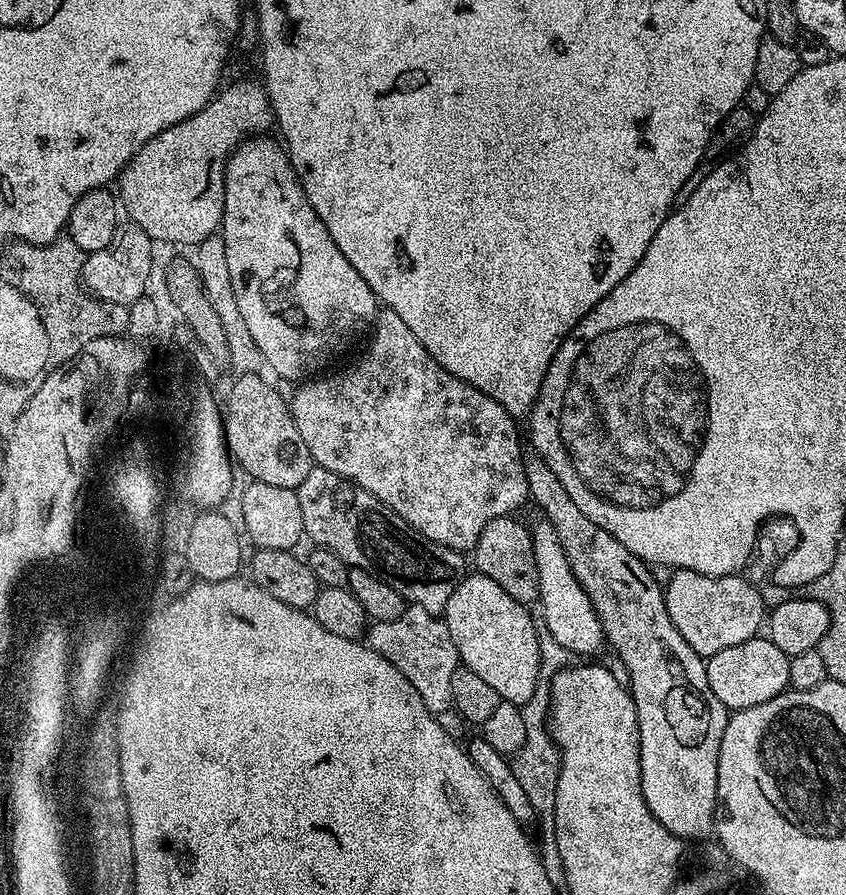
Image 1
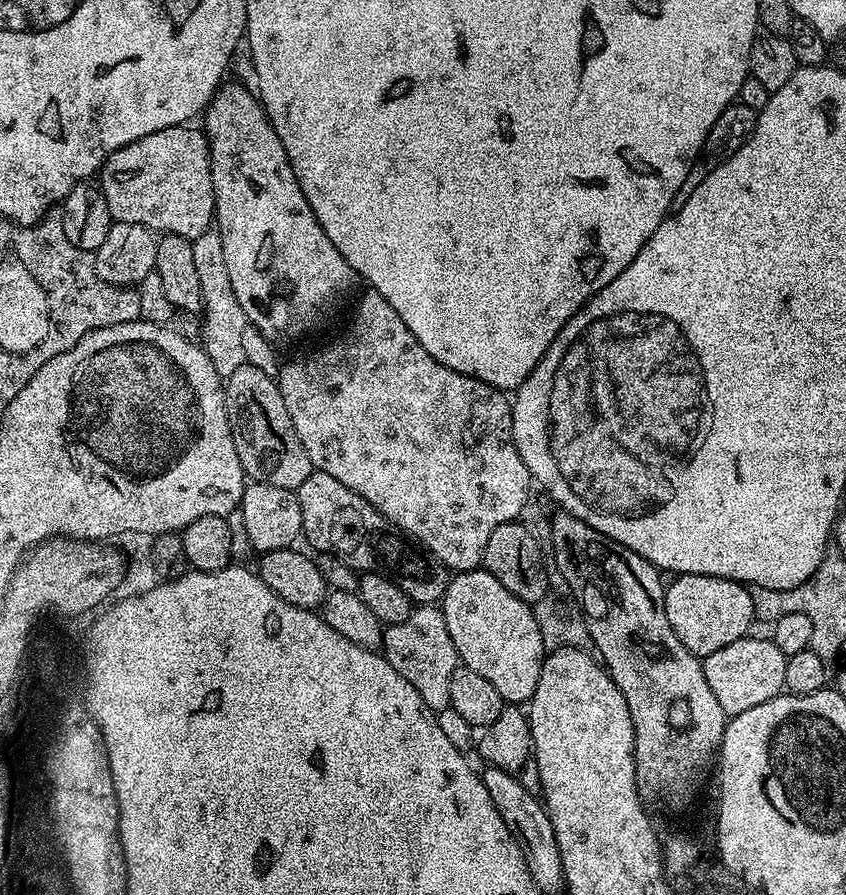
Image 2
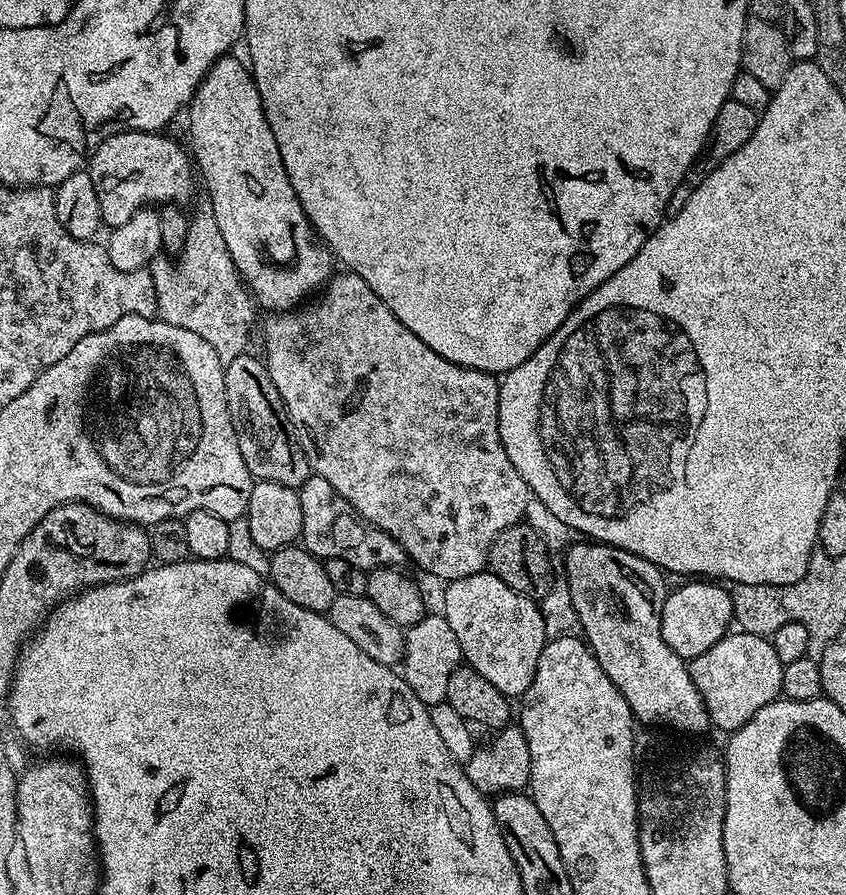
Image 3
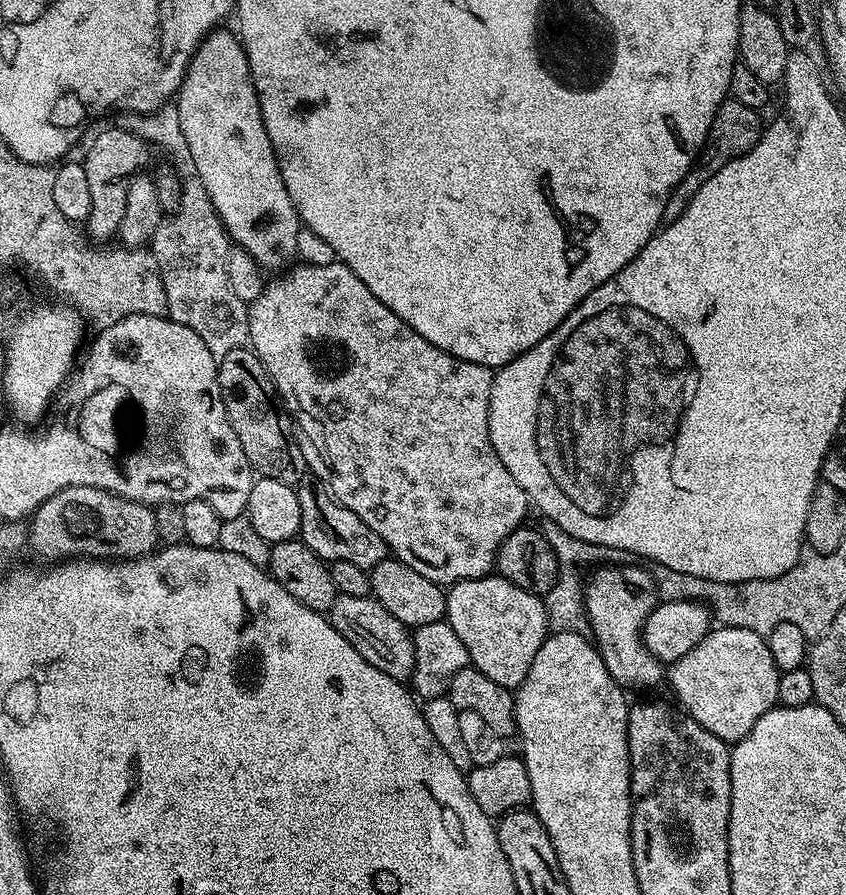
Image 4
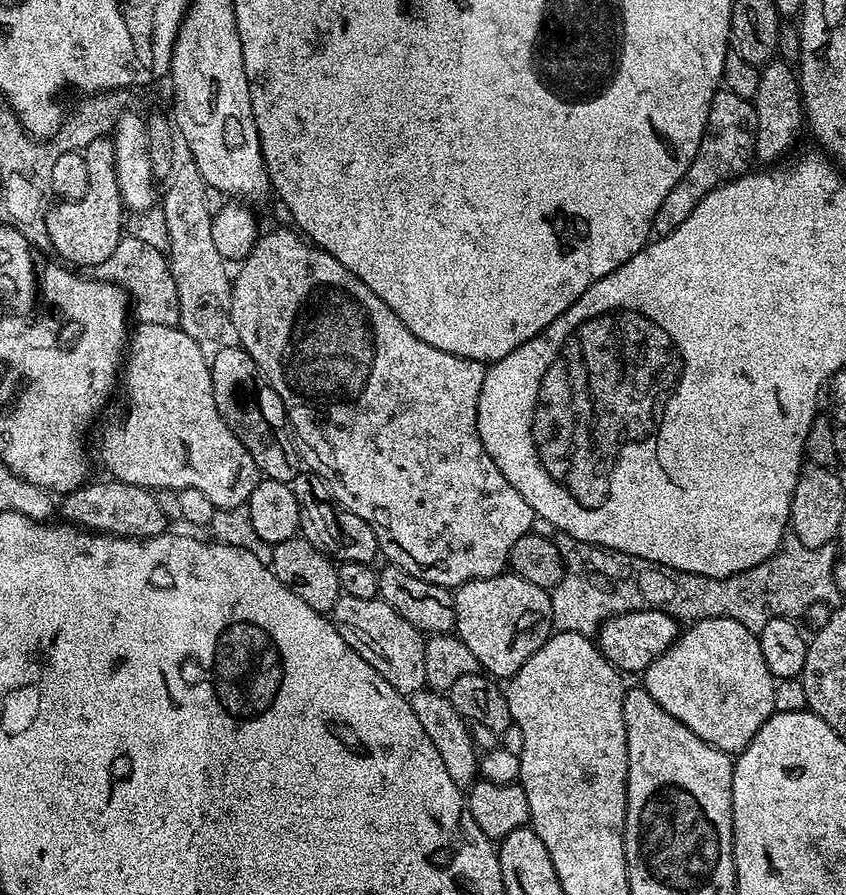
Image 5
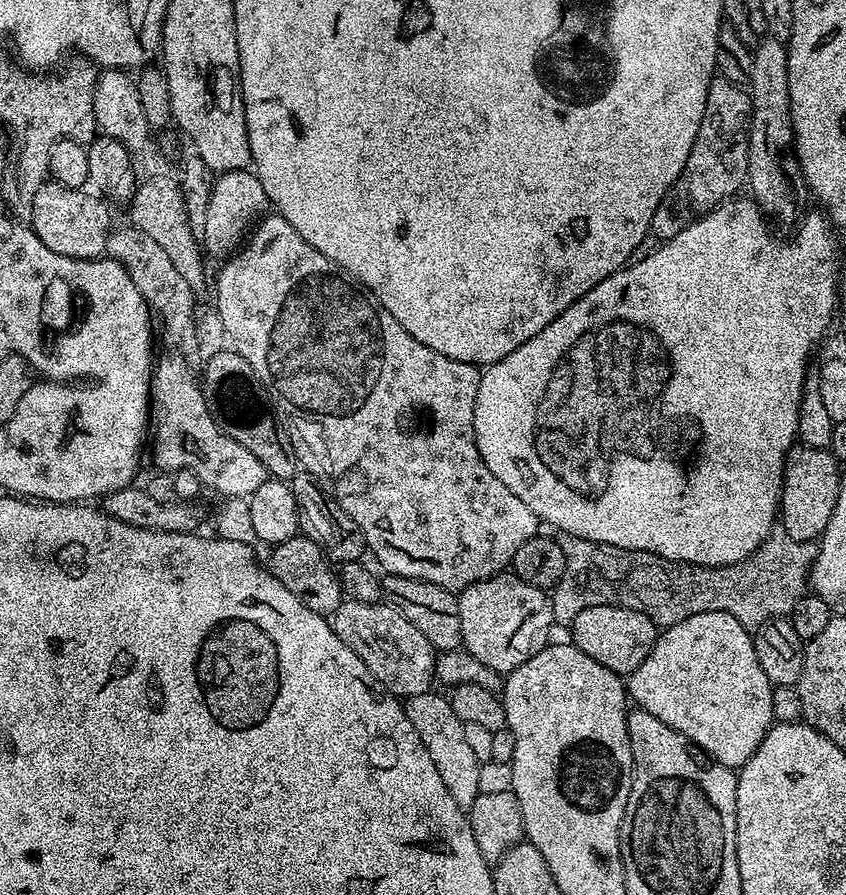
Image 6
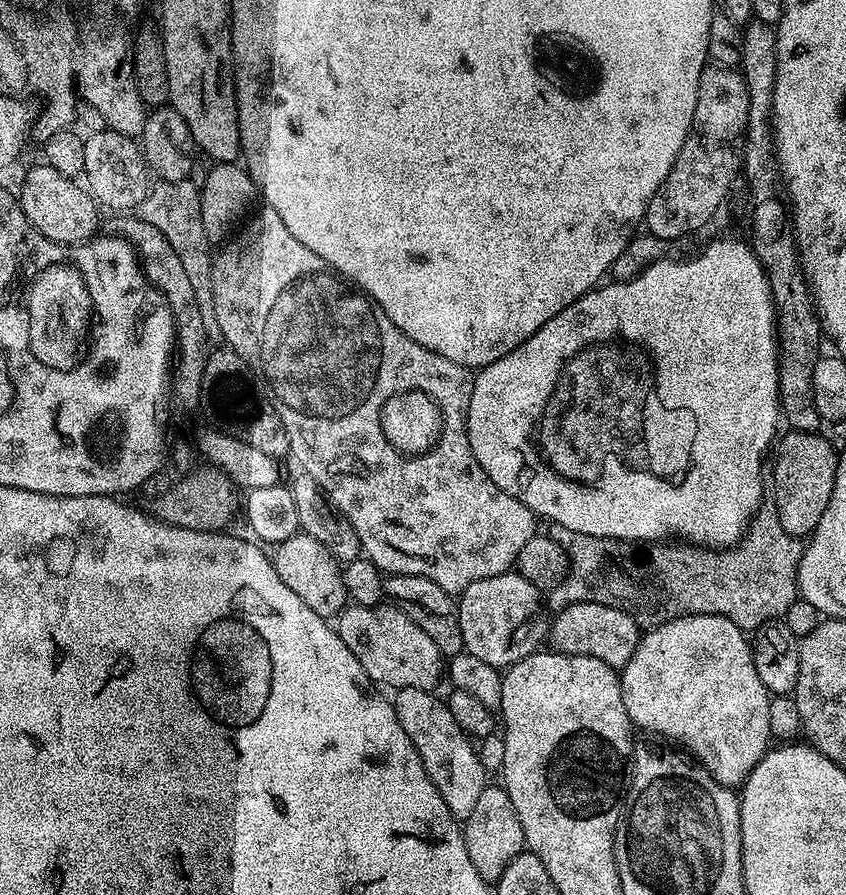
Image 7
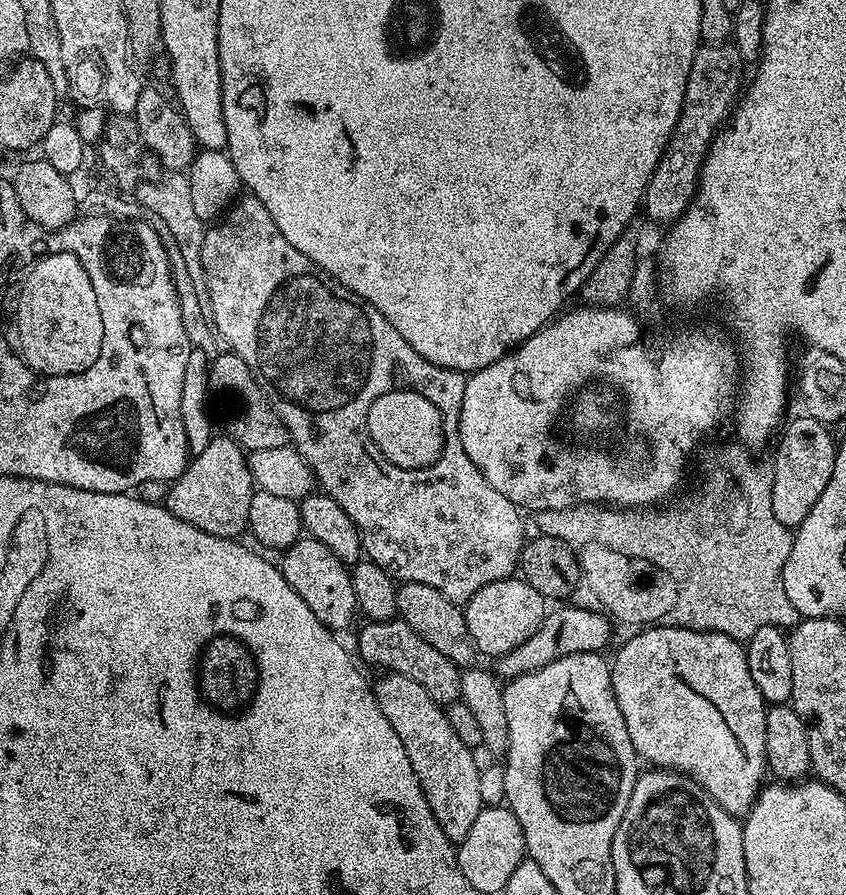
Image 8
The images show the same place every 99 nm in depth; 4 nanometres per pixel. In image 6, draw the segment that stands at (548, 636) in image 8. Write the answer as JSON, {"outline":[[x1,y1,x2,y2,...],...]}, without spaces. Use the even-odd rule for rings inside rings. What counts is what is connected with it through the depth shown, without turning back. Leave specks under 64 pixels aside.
{"outline":[[590,606,582,610,570,625,571,643,584,654,590,654,594,662,602,662,606,670,616,672,621,678,631,676,642,662,646,662,646,654,656,644,658,625,646,614,638,610,630,610,622,606]]}

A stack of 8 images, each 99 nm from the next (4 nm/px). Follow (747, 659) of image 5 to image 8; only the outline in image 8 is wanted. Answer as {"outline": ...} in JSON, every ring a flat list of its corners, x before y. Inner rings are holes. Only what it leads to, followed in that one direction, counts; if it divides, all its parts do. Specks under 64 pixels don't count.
{"outline":[[648,628,639,632,634,638,623,641,616,652,616,661,611,661,612,685,614,698,618,698,618,710,622,710,622,718,626,718,626,730,630,730,630,742,634,746,637,757,641,761,649,760,649,765,660,770,682,772,696,780,710,795,718,806,722,806,734,817,747,817,752,803,760,795,762,781,766,776,766,705,762,694,758,694,758,686,754,686,754,678,750,678,750,666,746,662,746,648,743,643,726,634,717,632,699,632,689,628]]}

